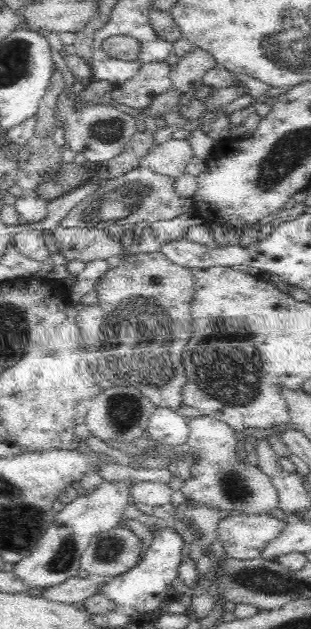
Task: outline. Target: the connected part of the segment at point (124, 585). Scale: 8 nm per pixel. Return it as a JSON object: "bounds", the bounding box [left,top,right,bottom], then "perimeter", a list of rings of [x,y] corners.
{"bounds":[101,524,185,613],"perimeter":[[[161,524],[155,531],[152,531],[153,541],[145,553],[145,557],[138,566],[131,571],[118,576],[106,578],[108,582],[101,587],[101,592],[107,598],[113,600],[122,611],[136,609],[139,612],[149,613],[160,605],[165,597],[165,589],[170,587],[175,579],[179,564],[184,557],[181,554],[185,541],[183,536],[175,529]]]}

